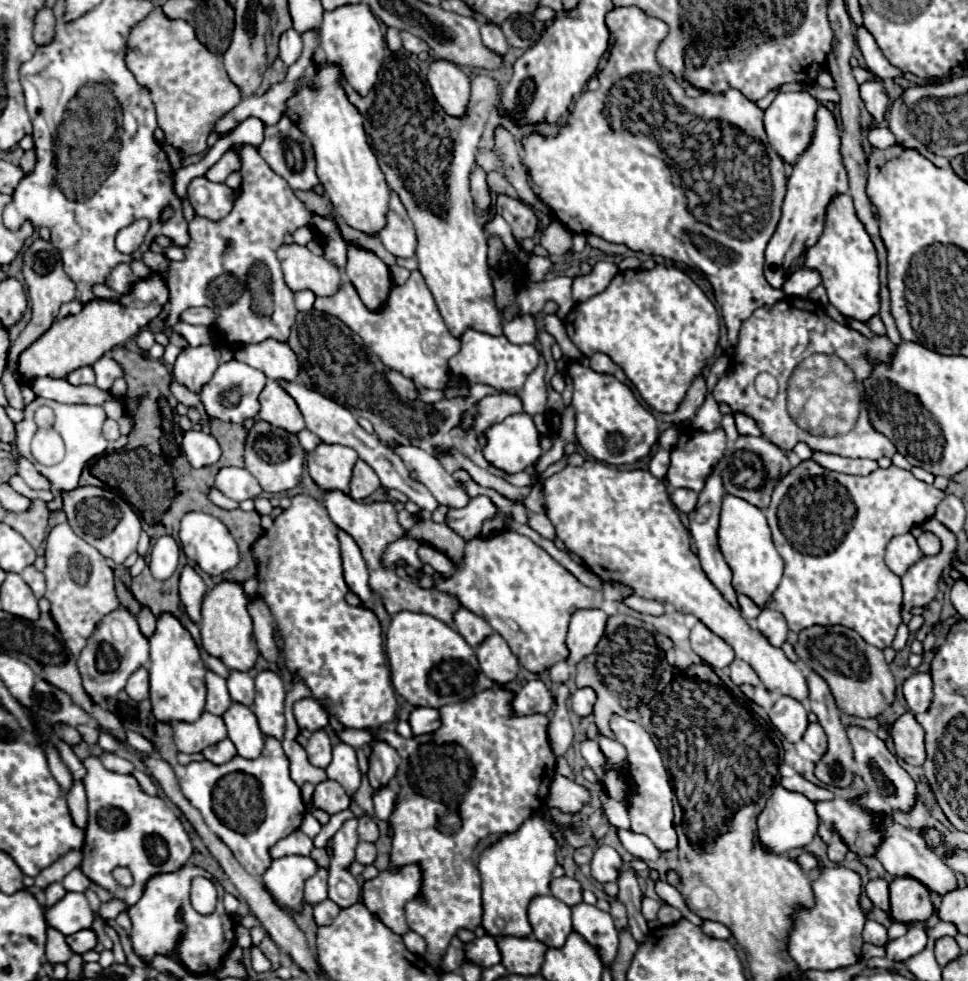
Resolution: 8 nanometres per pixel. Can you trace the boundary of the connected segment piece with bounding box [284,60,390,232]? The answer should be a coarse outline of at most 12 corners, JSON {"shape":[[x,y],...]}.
{"shape":[[320,62],[288,98],[338,216],[386,224],[390,188],[348,100]]}

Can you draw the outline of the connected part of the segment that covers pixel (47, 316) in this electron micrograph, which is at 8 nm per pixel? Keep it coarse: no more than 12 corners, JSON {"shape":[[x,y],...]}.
{"shape":[[46,240],[24,252],[32,320],[12,342],[8,370],[14,380],[20,354],[56,320],[76,286],[60,252]]}

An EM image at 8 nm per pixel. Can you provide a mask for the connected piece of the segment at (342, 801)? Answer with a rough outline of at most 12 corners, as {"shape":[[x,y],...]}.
{"shape":[[334,780],[316,786],[314,804],[328,814],[346,810],[352,798]]}

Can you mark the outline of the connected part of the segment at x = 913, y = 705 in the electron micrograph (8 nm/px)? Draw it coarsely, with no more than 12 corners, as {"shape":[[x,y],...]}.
{"shape":[[916,672],[904,682],[904,698],[914,714],[932,702],[930,674]]}

